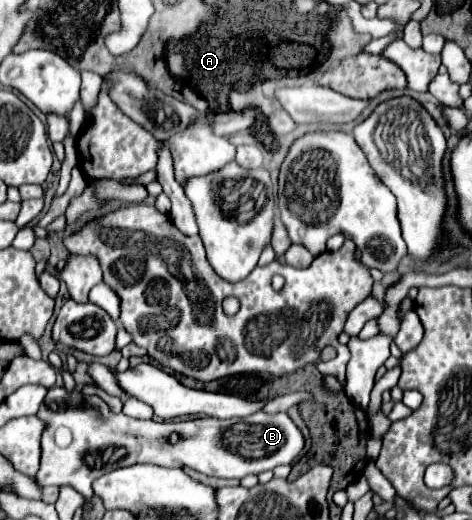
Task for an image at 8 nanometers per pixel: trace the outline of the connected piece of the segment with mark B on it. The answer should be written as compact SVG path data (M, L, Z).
M64 387L48 389L44 403L40 405L38 417L46 423L42 435L42 461L40 471L36 475L36 483L40 487L48 485L72 485L76 491L84 495L90 503L92 481L110 473L120 467L136 465L136 463L154 463L160 467L192 467L210 477L224 477L224 479L242 479L246 475L258 475L262 471L272 471L278 465L294 465L304 455L304 435L294 425L286 411L282 413L266 413L258 411L246 419L216 419L216 417L198 417L180 423L156 423L156 421L138 421L126 415L112 415L108 405L92 395L82 395L80 387L70 395Z

